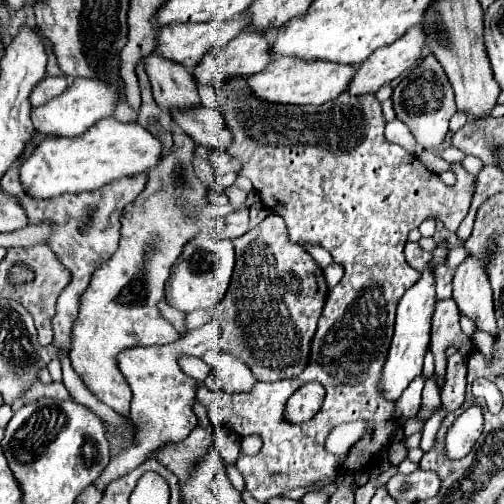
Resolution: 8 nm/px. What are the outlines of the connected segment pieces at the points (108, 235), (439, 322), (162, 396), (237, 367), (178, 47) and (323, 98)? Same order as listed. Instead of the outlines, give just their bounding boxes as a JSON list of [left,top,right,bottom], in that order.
[[1,162,147,352],[429,298,473,390],[95,322,221,492],[203,354,257,392],[153,14,247,72],[247,58,355,106]]

